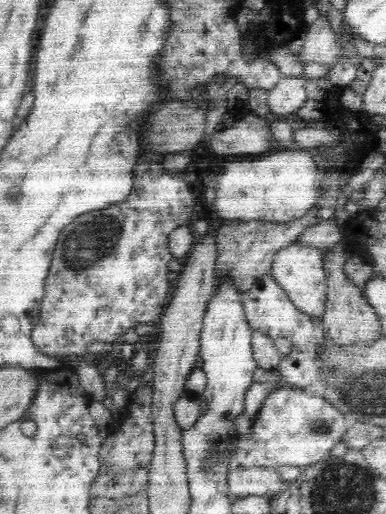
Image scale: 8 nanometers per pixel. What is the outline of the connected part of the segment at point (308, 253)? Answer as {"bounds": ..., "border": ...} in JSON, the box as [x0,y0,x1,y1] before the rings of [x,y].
{"bounds":[271,241,327,318],"border":[[[298,241],[278,250],[273,256],[271,275],[276,283],[286,292],[294,306],[312,316],[321,318],[324,314],[327,296],[326,273],[324,270],[323,256],[325,249],[304,246]]]}

